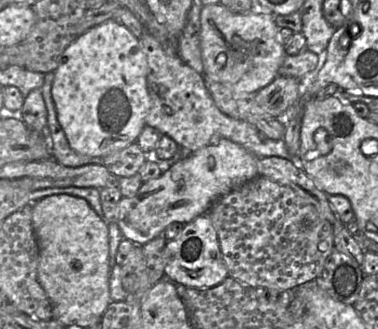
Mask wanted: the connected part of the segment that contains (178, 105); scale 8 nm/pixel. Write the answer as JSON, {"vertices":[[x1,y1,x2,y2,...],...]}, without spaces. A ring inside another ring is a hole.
{"vertices":[[146,29,139,41,148,65,147,90,150,97,150,109,146,117,146,125,171,137,179,148,186,148,191,152,217,143,221,138,226,138,241,145,257,157,276,156,291,160,292,156,283,139,261,140,259,130,255,126,223,113,206,88,203,76,187,65,178,55,168,55]]}

